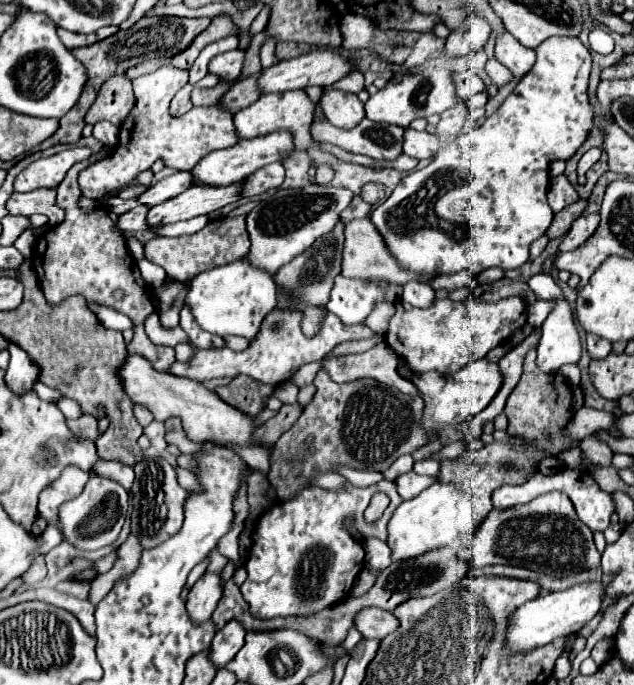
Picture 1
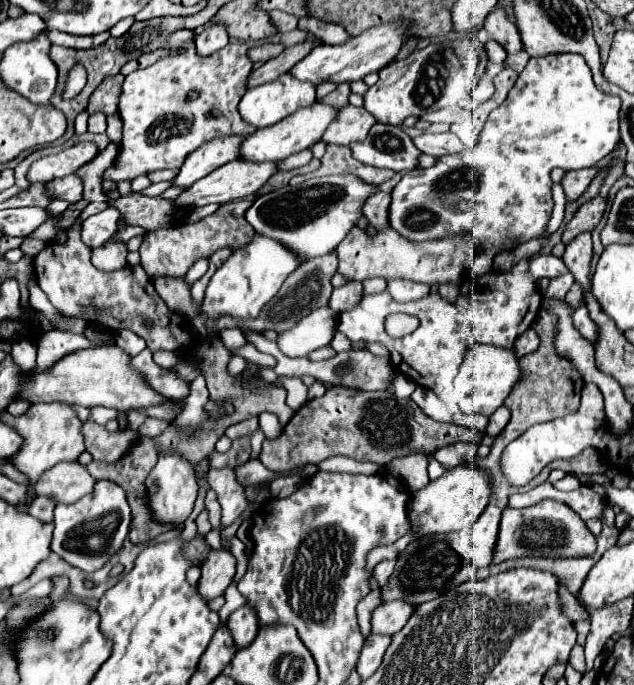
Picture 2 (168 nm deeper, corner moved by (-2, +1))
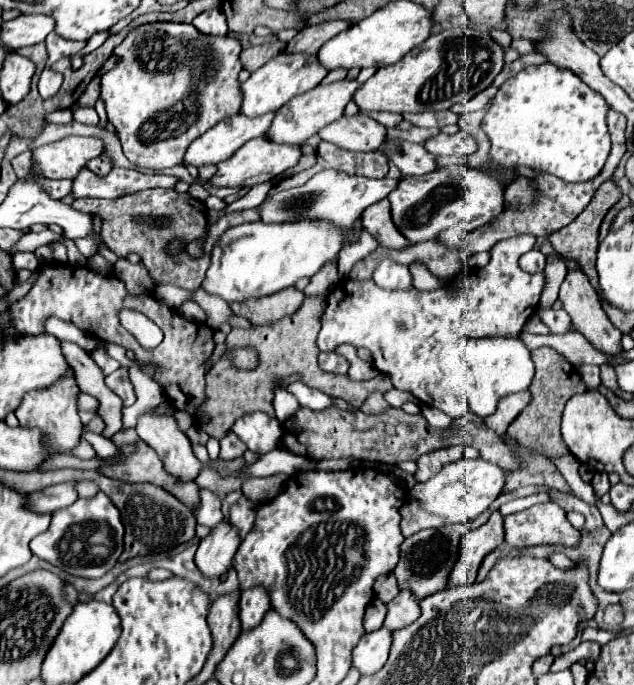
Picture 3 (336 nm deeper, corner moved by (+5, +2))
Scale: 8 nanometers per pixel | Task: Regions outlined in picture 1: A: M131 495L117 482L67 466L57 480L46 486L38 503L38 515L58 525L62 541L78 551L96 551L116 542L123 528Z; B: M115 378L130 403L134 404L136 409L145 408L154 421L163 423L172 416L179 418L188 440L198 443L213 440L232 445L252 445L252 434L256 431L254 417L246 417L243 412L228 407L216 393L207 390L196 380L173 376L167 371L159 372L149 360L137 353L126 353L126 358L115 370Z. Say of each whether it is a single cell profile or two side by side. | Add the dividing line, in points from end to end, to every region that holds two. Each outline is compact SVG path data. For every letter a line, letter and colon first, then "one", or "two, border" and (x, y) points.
A: two, border (91, 474), (84, 488), (57, 509), (58, 524)
B: one

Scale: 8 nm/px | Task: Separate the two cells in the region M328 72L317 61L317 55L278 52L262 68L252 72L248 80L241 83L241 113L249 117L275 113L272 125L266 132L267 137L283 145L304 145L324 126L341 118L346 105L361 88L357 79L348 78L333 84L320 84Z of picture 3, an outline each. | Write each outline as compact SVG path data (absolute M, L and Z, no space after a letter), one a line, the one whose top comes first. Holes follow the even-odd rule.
M281 51L274 56L262 68L252 72L250 78L241 83L241 113L249 117L259 117L267 113L280 111L292 98L304 95L308 90L318 86L326 75L328 69L324 69L317 61L317 55L303 53L289 53Z
M345 78L333 84L319 84L304 95L292 98L280 111L275 112L272 125L266 132L267 137L283 145L304 145L320 129L344 115L346 105L353 100L354 94L360 88L361 83L357 79Z

